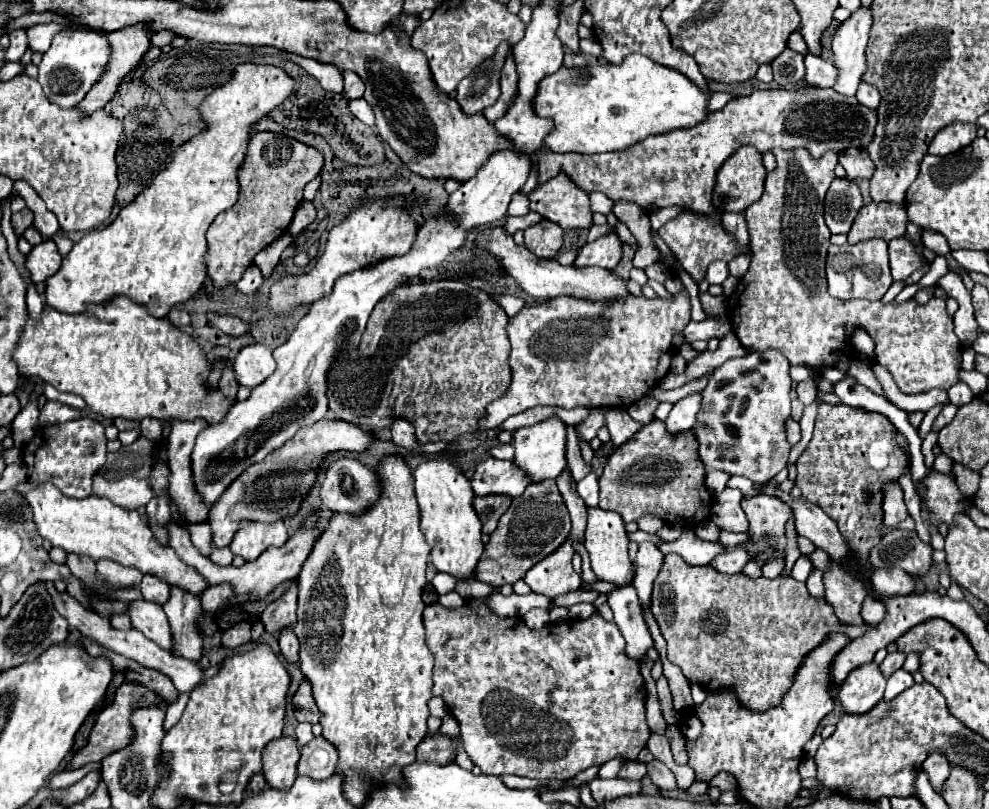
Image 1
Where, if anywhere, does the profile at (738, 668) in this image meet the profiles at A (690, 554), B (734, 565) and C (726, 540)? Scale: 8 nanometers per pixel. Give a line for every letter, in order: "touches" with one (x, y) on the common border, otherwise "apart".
A: touches (685, 561)
B: touches (721, 572)
C: apart

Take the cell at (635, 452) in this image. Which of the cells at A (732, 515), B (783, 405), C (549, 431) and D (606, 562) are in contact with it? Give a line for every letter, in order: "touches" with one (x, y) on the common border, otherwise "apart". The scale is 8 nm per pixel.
A: touches (712, 507)
B: touches (697, 450)
C: apart
D: touches (613, 511)

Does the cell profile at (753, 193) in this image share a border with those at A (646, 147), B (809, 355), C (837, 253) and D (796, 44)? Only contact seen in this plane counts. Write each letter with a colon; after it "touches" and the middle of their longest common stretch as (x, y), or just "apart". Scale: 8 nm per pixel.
A: touches (721, 166)
B: touches (761, 194)
C: apart
D: apart

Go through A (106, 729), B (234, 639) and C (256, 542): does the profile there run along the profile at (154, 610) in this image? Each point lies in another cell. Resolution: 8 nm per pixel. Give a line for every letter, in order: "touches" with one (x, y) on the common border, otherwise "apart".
A: apart
B: apart
C: apart

